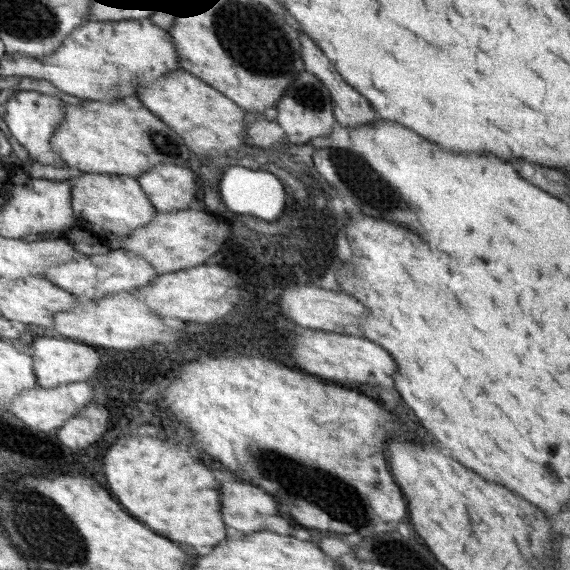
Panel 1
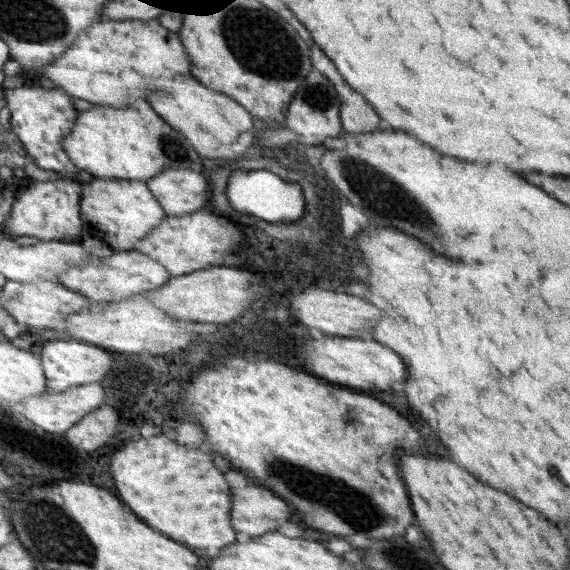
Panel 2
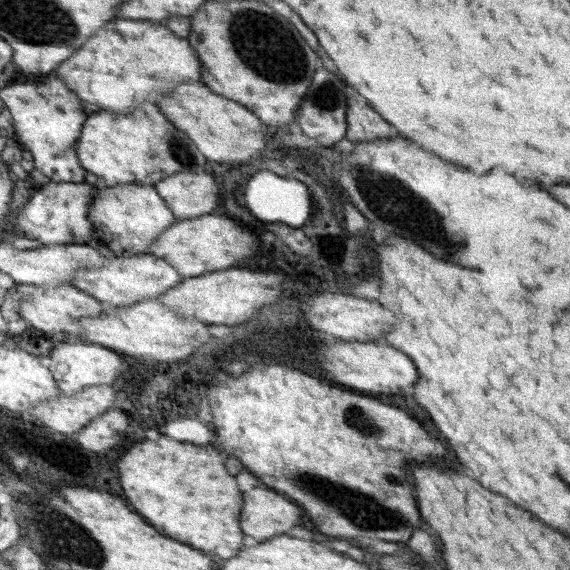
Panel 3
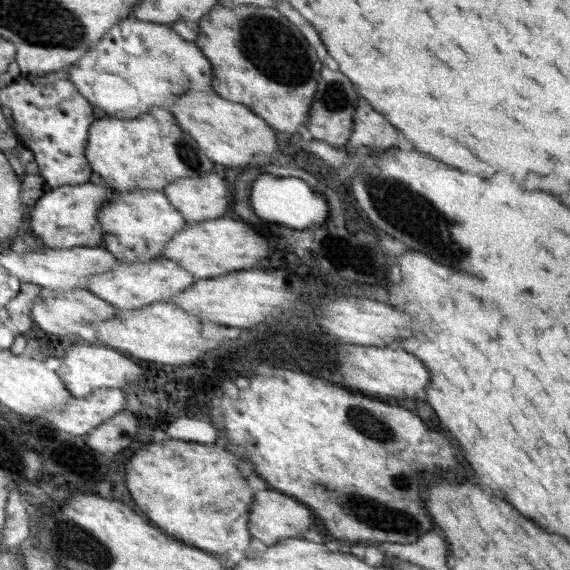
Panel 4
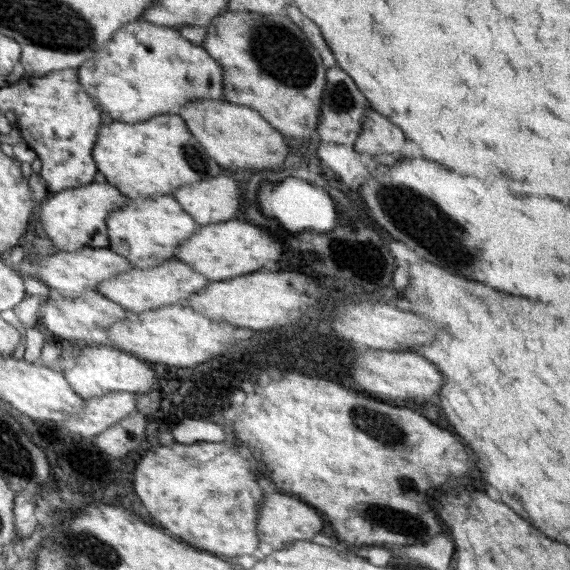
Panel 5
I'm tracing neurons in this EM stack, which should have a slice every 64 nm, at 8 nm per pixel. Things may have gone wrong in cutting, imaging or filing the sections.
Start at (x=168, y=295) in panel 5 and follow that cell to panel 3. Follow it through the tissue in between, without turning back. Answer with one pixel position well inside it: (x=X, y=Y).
(x=123, y=281)

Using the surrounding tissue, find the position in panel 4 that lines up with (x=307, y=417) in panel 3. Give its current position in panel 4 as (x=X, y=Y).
(x=307, y=417)

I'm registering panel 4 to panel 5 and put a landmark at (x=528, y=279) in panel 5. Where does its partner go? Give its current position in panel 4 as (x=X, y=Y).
(x=528, y=279)

